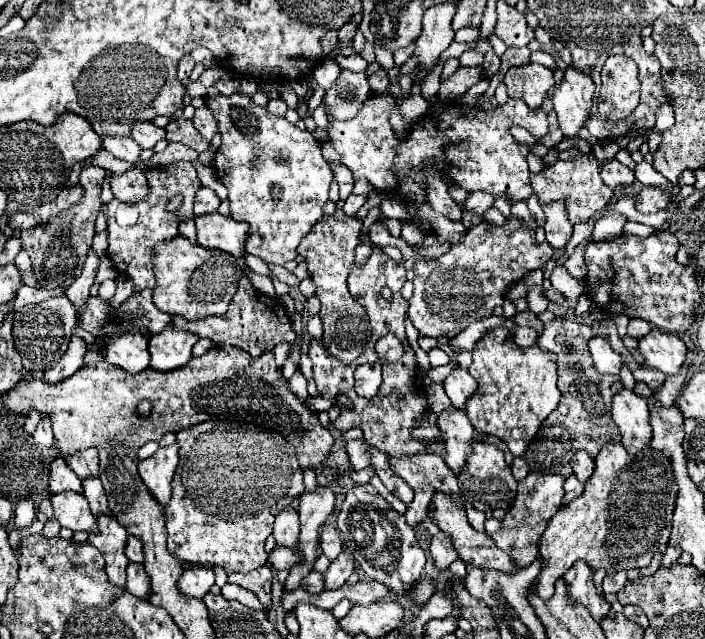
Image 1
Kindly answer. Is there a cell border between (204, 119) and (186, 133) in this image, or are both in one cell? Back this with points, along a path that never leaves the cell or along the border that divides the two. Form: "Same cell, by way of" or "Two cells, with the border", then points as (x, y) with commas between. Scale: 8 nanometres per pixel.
Two cells, with the border (192, 120), (195, 129), (199, 131), (199, 133), (202, 135), (202, 138), (205, 138), (207, 139), (207, 141), (210, 142)

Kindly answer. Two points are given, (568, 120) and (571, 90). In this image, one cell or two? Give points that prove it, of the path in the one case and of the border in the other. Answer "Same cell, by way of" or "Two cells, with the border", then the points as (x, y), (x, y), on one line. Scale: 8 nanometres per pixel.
Same cell, by way of (563, 105)

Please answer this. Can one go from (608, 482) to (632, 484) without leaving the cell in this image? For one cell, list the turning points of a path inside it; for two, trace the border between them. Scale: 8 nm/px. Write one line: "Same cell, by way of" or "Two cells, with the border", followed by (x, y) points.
Same cell, by way of (620, 488)

